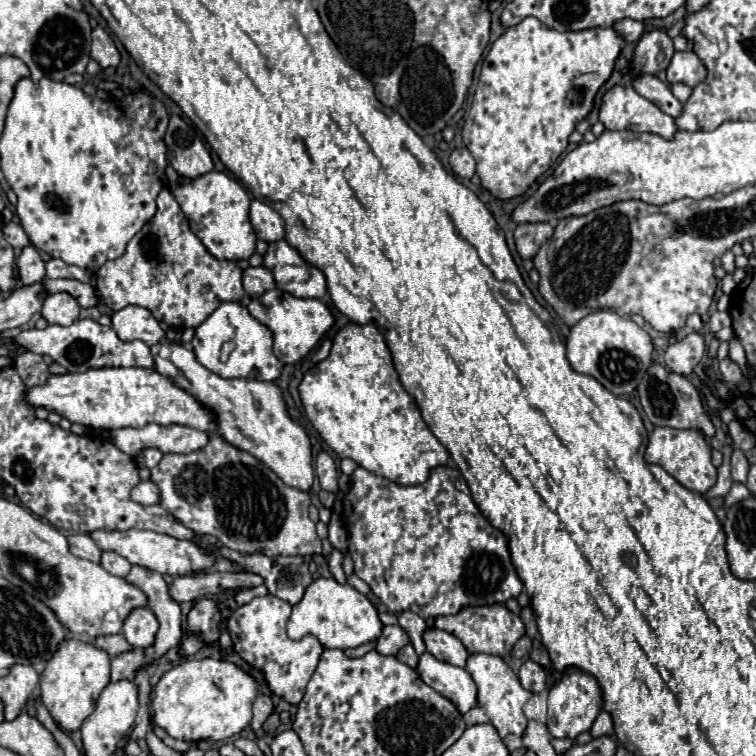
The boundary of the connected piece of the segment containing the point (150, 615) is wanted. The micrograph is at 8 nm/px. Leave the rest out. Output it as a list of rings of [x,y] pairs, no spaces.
[[[136,608],[124,622],[122,634],[134,648],[150,648],[156,640],[156,632],[160,628],[158,618],[150,608]]]

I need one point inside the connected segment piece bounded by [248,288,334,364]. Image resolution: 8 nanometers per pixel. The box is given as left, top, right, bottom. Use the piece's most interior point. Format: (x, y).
(298, 324)

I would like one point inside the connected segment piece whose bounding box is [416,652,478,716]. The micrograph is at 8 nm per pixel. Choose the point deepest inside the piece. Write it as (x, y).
(454, 683)

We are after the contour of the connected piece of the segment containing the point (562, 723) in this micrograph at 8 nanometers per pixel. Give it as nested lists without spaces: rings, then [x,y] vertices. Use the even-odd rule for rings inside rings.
[[[580,670],[566,674],[558,684],[554,684],[554,688],[548,694],[548,730],[554,738],[576,740],[578,734],[588,732],[592,728],[600,712],[602,712],[602,690],[592,674]]]

